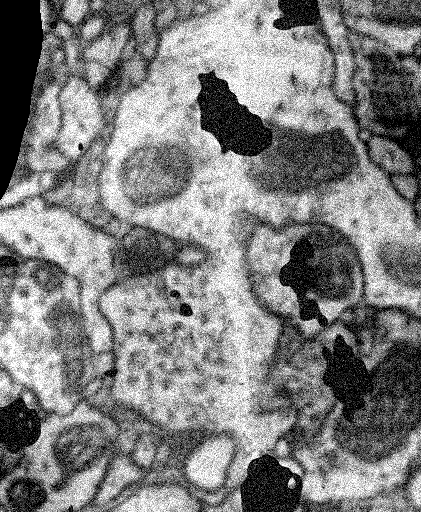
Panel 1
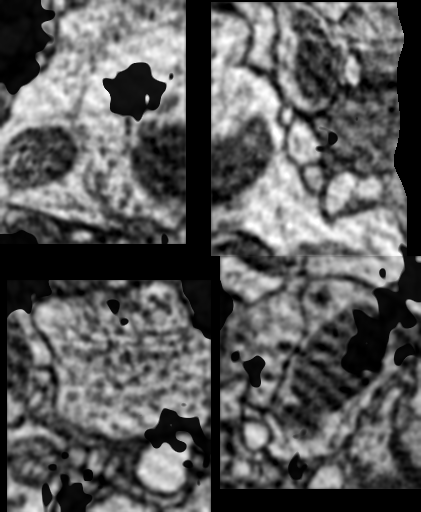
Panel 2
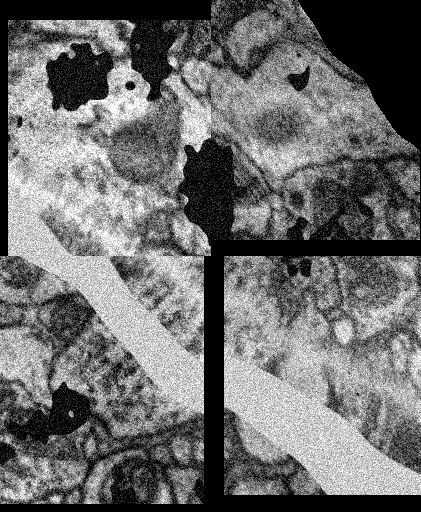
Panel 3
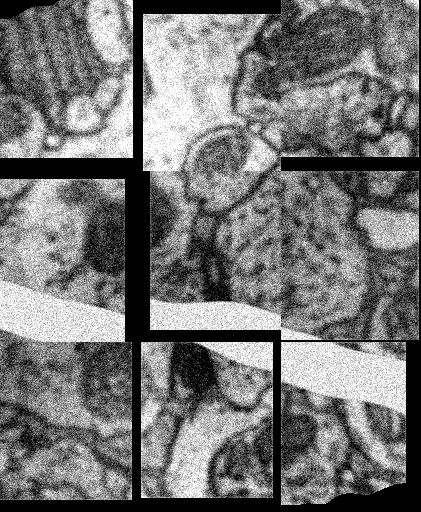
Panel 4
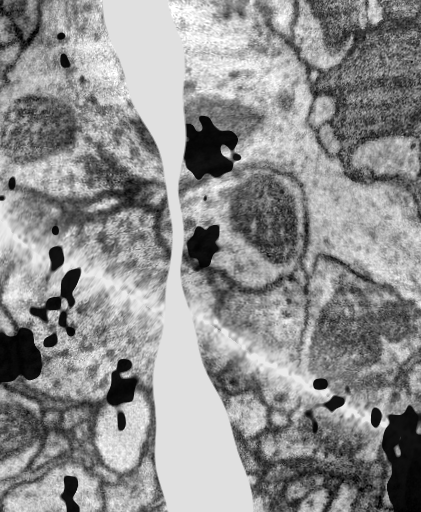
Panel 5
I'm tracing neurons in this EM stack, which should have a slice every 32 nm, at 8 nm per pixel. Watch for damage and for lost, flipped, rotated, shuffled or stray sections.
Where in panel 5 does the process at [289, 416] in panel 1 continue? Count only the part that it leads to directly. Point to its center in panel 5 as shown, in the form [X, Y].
[246, 413]

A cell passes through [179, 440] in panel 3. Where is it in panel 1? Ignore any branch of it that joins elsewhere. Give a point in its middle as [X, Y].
[144, 454]

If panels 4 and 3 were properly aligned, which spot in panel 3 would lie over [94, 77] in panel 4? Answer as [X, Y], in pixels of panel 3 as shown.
[215, 37]

